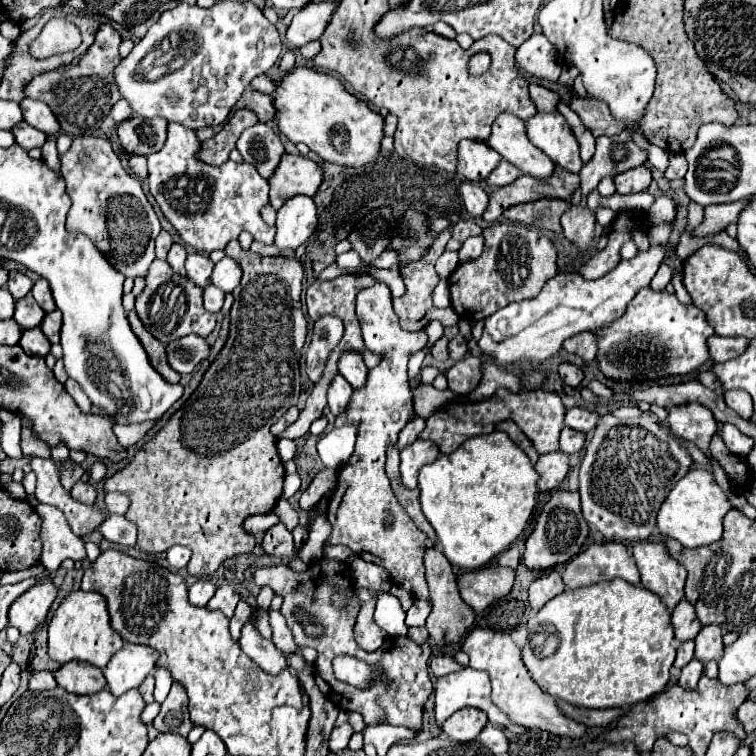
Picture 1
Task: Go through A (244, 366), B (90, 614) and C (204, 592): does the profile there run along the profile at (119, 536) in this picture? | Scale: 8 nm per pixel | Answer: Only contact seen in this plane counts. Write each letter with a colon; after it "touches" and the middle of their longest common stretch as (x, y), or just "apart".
A: touches (134, 528)
B: apart
C: apart

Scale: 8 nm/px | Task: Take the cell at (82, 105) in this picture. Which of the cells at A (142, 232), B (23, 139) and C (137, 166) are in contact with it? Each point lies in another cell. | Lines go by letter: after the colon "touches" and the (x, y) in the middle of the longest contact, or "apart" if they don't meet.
A: touches (85, 134)
B: apart
C: apart

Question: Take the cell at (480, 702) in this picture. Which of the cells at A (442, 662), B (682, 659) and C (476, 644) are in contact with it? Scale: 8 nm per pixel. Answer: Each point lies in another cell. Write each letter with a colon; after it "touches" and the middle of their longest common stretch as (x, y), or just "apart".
A: touches (450, 673)
B: apart
C: touches (493, 702)

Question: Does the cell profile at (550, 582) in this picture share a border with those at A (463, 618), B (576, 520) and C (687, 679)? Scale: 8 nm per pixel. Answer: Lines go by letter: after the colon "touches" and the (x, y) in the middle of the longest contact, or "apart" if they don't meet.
A: apart
B: touches (549, 570)
C: apart

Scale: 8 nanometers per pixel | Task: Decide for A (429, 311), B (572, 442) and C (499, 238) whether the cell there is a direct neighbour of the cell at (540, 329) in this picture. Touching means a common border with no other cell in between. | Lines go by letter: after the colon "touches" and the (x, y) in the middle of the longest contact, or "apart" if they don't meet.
A: apart
B: apart
C: touches (522, 299)

